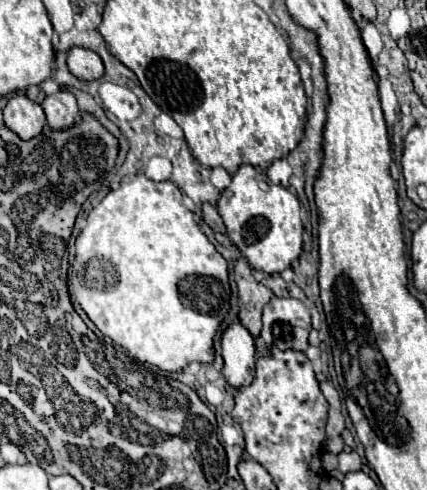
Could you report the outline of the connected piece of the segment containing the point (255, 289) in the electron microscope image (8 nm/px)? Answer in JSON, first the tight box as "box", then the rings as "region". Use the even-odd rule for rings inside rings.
{"box":[235,259,273,339],"region":[[[243,259],[235,263],[235,281],[239,287],[239,319],[249,329],[253,339],[261,333],[261,311],[269,303],[273,293],[259,281],[255,281],[251,269]]]}

